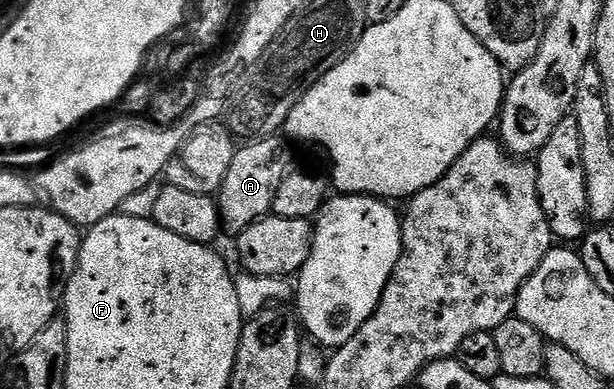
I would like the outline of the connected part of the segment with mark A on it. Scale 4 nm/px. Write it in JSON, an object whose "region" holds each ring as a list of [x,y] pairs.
{"region":[[[280,135],[249,140],[247,143],[241,144],[237,148],[234,159],[230,159],[230,171],[226,171],[226,179],[222,179],[222,187],[218,194],[220,224],[225,234],[238,235],[246,227],[250,227],[254,222],[271,214],[274,194],[278,192],[278,186],[282,184],[284,176],[290,172],[288,149],[284,146],[283,140],[285,141],[285,138]]]}

